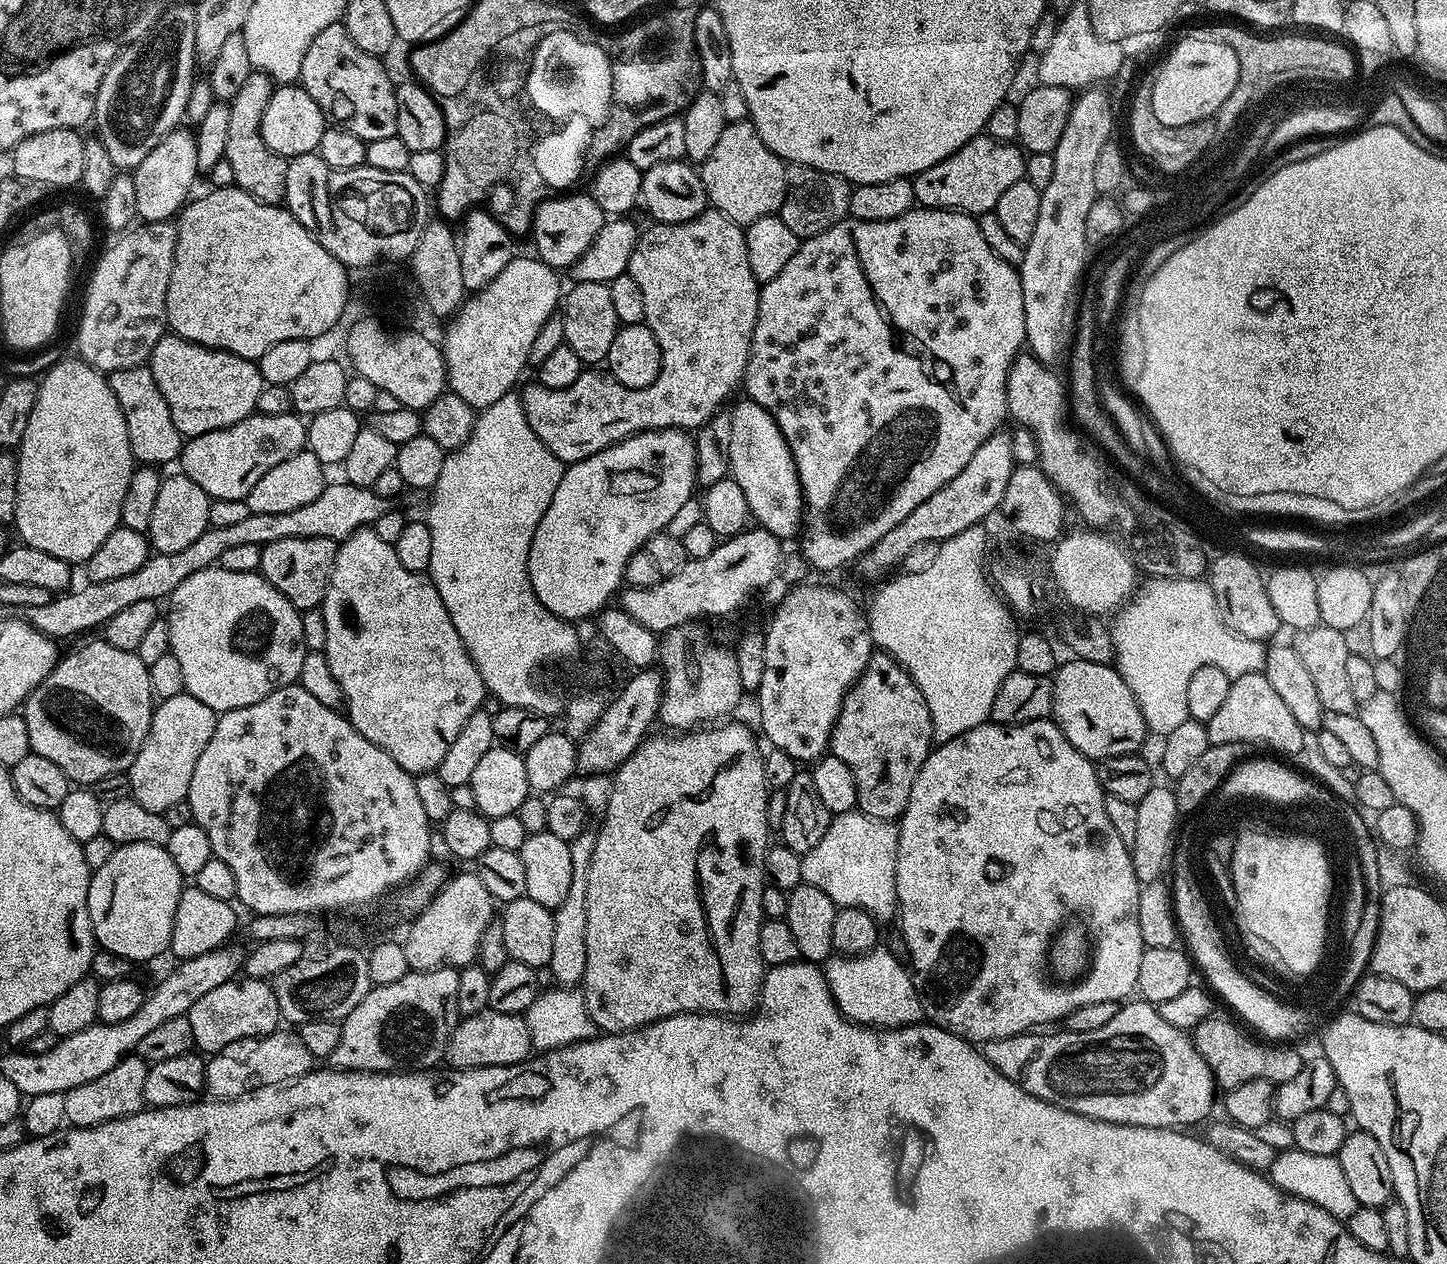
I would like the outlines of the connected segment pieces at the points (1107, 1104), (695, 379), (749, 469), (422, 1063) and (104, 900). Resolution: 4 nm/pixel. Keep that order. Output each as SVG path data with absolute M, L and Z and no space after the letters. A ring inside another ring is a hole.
M1136 998L1117 1007L1114 1018L1110 1018L1110 1022L1098 1030L1090 1030L1086 1034L1071 1030L1052 1031L1056 1030L1033 1030L1021 1036L992 1040L983 1045L982 1051L984 1057L1002 1075L1010 1078L1010 1082L1022 1086L1022 1090L1034 1098L1042 1098L1062 1110L1070 1110L1086 1118L1111 1124L1177 1130L1188 1126L1184 1124L1196 1124L1199 1120L1209 1119L1208 1111L1218 1093L1218 1085L1210 1066L1206 1066L1202 1054L1198 1054L1195 1039L1185 1029L1166 1022L1157 1005Z
M705 210L690 218L690 222L653 223L651 227L637 235L626 275L634 278L642 289L642 303L646 305L644 323L660 347L658 378L645 388L588 388L588 370L585 370L578 382L562 390L534 384L528 394L521 395L530 430L542 438L544 446L555 456L566 458L569 465L590 458L636 432L655 428L698 429L709 416L725 407L724 399L735 388L741 387L761 289L750 270L750 258L746 258L744 228L715 210Z
M741 398L730 408L730 462L731 479L742 486L751 519L782 542L788 542L801 531L806 516L804 492L792 461L790 448L778 430L772 415L753 400Z
M435 968L425 972L410 970L398 982L373 987L358 1009L358 1016L361 1016L360 1024L364 1028L356 1028L355 1015L344 1017L340 1024L340 1041L338 1046L334 1046L334 1054L330 1057L331 1067L341 1068L344 1072L395 1072L437 1067L443 1061L446 1042L458 1019L457 998L458 971L455 968ZM398 1010L404 1010L404 1016L394 1016ZM402 1032L404 1032L404 1040L391 1039L398 1038Z
M150 842L119 845L107 859L106 864L92 872L92 880L88 883L88 913L97 945L103 951L131 962L152 960L163 952L167 953L172 943L178 898L185 887L186 878L178 870L178 866L174 866L174 858L170 858L165 845Z

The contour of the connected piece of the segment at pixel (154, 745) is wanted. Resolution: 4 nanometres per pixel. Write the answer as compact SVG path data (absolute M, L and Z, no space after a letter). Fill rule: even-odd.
M185 691L174 698L159 701L152 710L150 730L126 773L132 787L131 799L146 806L146 810L161 814L170 810L174 802L187 800L194 766L198 766L198 758L202 750L206 750L206 742L210 742L214 734L217 719L218 714L213 708L206 706L206 702L198 702L198 698Z

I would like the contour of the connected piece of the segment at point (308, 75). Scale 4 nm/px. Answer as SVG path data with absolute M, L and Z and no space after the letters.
M343 23L331 24L310 42L306 58L302 58L299 83L318 102L325 117L333 125L358 134L366 142L374 138L390 138L398 130L396 89L377 57L358 50L346 34Z

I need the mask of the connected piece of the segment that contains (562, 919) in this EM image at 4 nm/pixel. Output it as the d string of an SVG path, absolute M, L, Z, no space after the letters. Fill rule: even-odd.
M585 830L577 834L570 843L570 863L574 876L570 878L570 890L562 906L558 906L552 914L554 918L554 947L550 953L547 971L557 985L576 986L583 981L586 970L586 878L590 874L590 858L594 858L596 832Z

